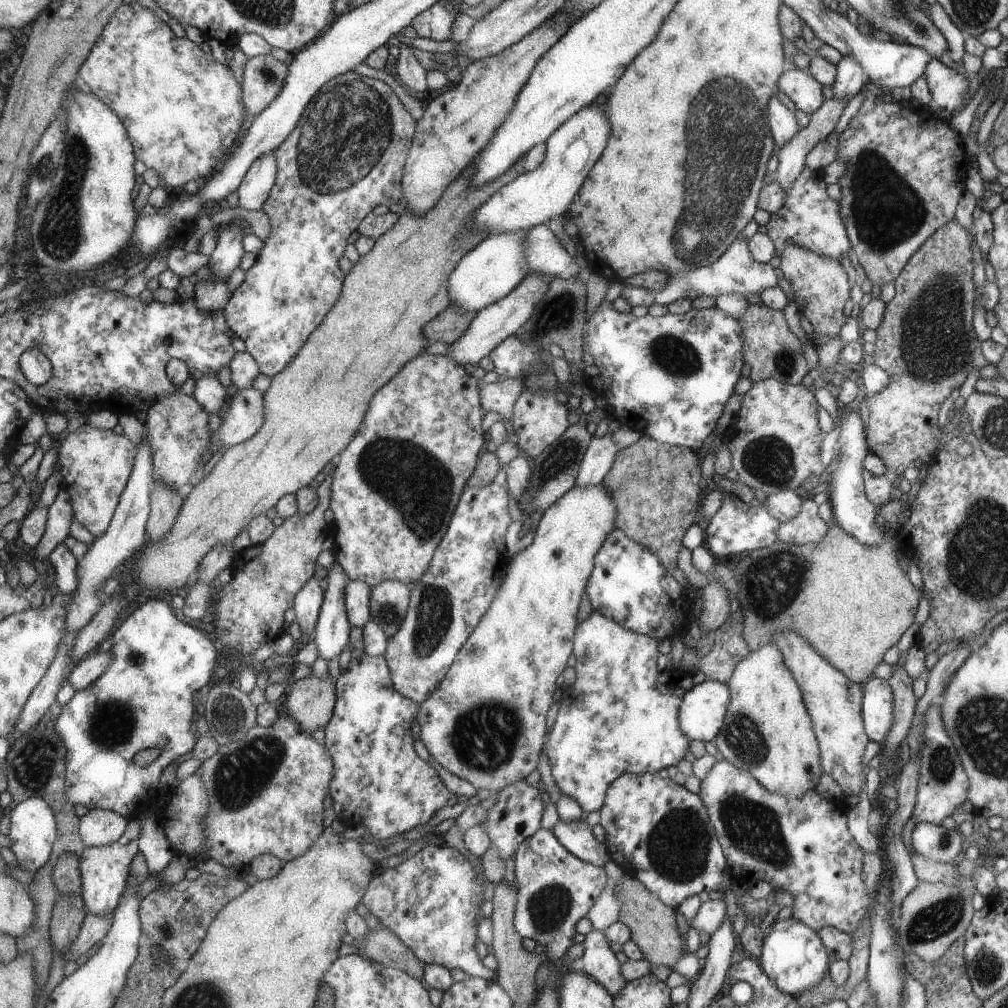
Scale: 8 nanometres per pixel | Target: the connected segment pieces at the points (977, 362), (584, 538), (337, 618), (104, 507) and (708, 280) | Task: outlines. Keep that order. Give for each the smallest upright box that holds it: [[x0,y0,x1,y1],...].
[[866,217,988,483],[418,484,617,793],[310,560,351,662],[57,422,136,539],[620,238,777,306]]

